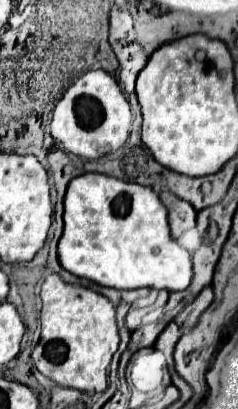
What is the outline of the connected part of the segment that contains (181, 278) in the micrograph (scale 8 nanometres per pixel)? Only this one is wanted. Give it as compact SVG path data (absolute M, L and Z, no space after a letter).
M81 174L69 182L65 194L65 228L59 240L61 266L81 278L93 280L109 288L155 288L155 290L185 290L191 282L191 256L171 236L167 208L163 206L159 192L151 186L137 182L125 182L107 174Z

